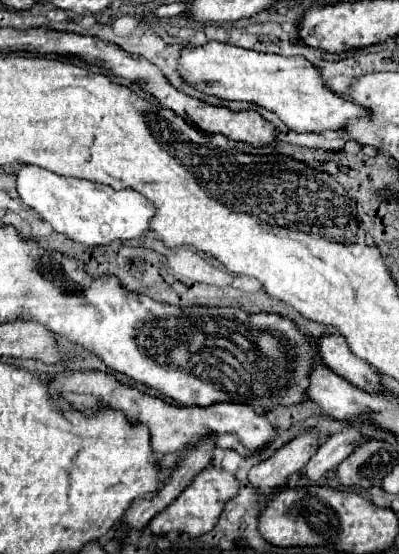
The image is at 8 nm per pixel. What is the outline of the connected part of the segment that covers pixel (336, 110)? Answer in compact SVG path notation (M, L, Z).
M208 42L204 46L184 48L178 72L186 82L206 94L214 94L224 100L246 100L274 112L294 132L336 132L350 120L368 116L360 104L342 98L326 86L320 68L304 56L262 54L222 42Z

